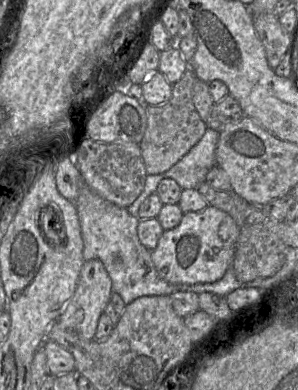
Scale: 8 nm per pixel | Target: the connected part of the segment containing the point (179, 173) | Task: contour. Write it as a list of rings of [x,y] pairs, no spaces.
[[[207,128],[201,140],[169,170],[157,175],[147,175],[142,193],[127,211],[138,217],[141,204],[148,196],[156,193],[159,183],[166,178],[175,180],[182,189],[197,190],[205,182],[210,169],[216,165],[218,139],[219,132]]]

